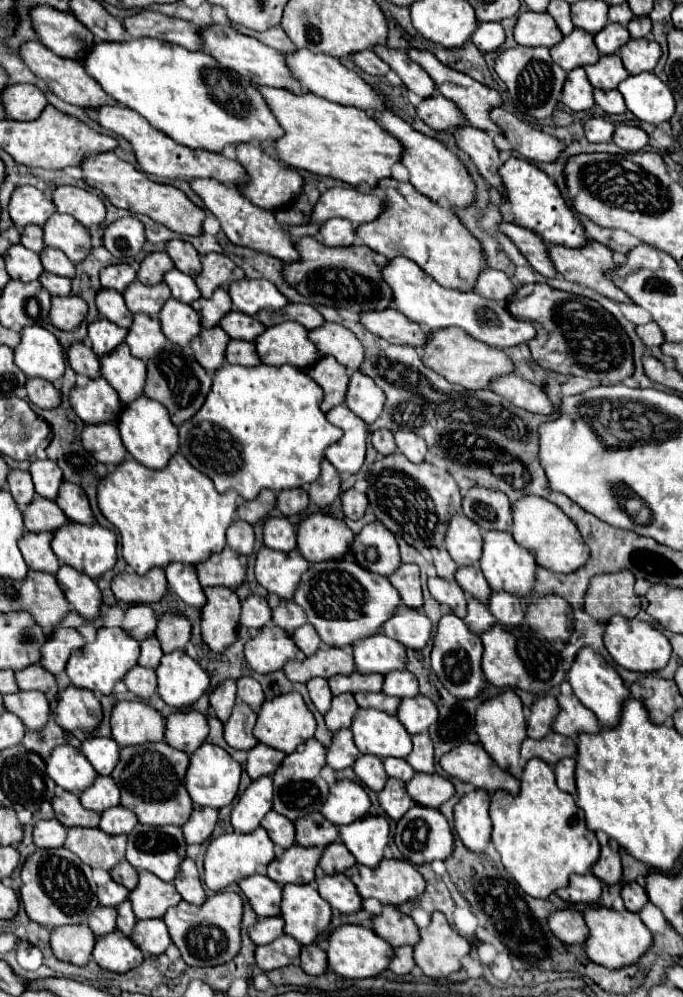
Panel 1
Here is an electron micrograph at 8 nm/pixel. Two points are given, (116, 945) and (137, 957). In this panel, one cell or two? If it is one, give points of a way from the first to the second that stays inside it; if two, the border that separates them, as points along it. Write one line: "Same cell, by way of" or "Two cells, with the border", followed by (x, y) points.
Same cell, by way of (137, 954)

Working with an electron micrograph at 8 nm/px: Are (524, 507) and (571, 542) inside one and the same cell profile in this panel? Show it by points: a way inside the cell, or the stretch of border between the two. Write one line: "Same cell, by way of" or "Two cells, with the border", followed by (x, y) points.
Same cell, by way of (546, 532)

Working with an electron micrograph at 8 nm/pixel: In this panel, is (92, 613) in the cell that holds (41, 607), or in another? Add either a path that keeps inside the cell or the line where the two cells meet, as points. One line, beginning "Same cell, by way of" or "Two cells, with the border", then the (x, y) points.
Two cells, with the border (55, 576), (59, 587), (61, 587), (68, 602), (72, 605), (73, 613)

